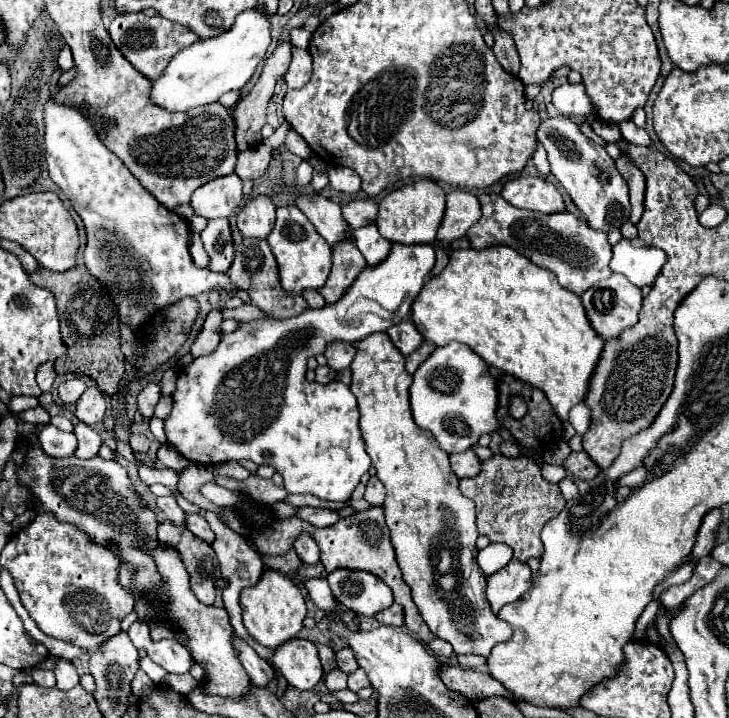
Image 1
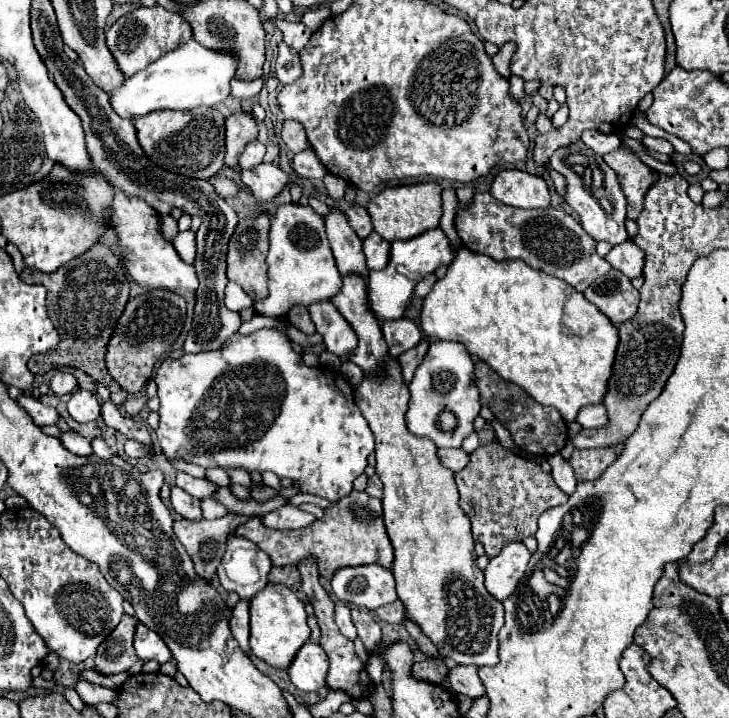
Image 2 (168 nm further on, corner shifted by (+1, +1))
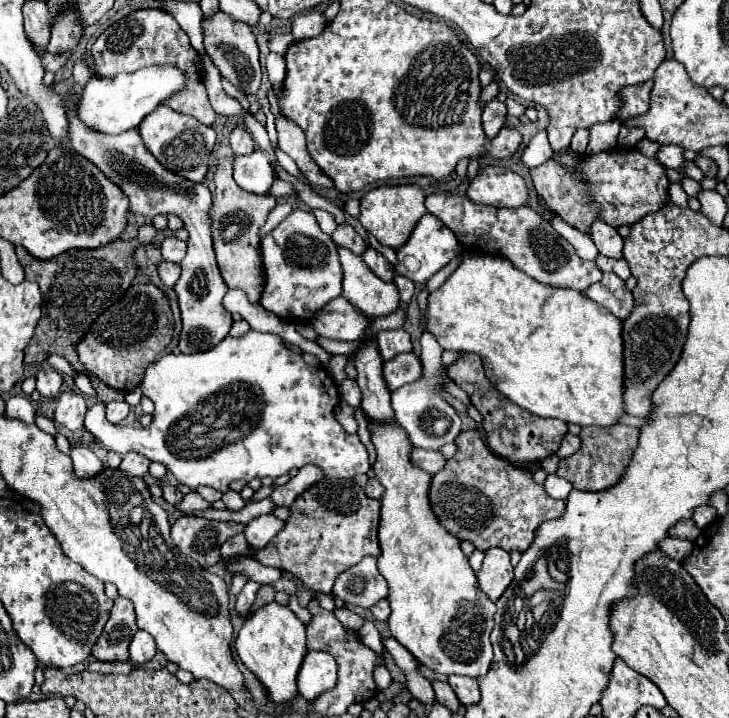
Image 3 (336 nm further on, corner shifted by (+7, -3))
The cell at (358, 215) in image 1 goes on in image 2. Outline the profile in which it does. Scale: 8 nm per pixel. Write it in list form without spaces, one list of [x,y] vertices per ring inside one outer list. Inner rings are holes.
[[[354,204],[346,210],[346,218],[348,218],[348,224],[352,226],[352,230],[358,234],[360,240],[364,240],[370,232],[372,232],[372,222],[370,222],[370,214],[364,206],[360,204]]]

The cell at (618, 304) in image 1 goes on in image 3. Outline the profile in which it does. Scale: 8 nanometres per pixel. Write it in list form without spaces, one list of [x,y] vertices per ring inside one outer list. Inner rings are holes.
[[[604,272],[602,280],[586,290],[586,296],[610,310],[618,320],[626,320],[632,312],[632,292],[626,290],[624,280],[616,274]]]

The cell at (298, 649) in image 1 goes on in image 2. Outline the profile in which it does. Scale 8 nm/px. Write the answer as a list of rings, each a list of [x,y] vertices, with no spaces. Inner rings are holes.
[[[306,642],[288,668],[288,676],[302,692],[318,692],[326,686],[328,656],[320,644]]]

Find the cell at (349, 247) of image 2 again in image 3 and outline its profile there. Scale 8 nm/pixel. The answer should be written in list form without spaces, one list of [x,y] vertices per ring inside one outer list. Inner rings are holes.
[[[338,246],[338,258],[344,274],[342,296],[350,300],[368,318],[388,316],[400,306],[400,292],[394,282],[378,280],[354,252]]]

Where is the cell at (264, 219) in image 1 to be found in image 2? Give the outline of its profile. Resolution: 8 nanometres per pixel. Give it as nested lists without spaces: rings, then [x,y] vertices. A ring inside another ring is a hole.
[[[260,162],[256,168],[240,170],[240,180],[248,190],[252,190],[256,200],[270,200],[282,192],[288,182],[288,174],[276,164]]]

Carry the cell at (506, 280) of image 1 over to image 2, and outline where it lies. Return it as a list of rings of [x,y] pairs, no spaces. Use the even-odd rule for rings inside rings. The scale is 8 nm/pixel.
[[[462,246],[446,276],[424,298],[420,320],[426,336],[462,342],[470,354],[484,360],[498,376],[524,388],[536,402],[556,408],[568,424],[576,420],[580,408],[602,404],[606,396],[618,348],[618,328],[570,284],[530,268],[522,260],[496,262]]]

